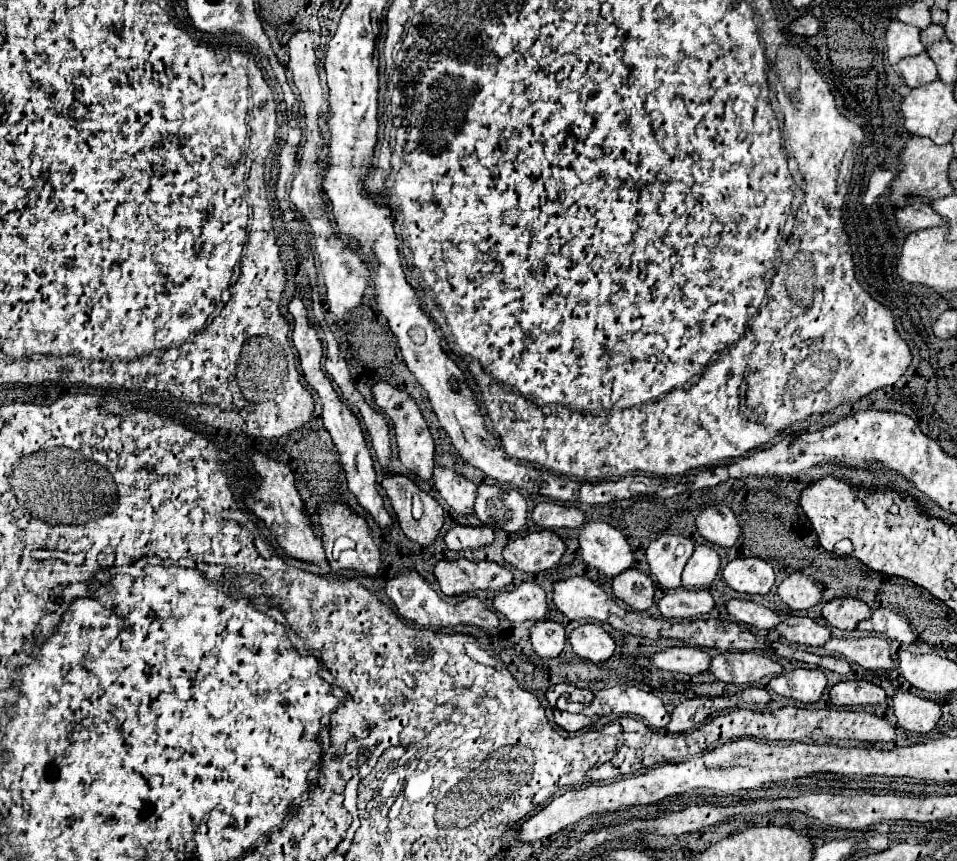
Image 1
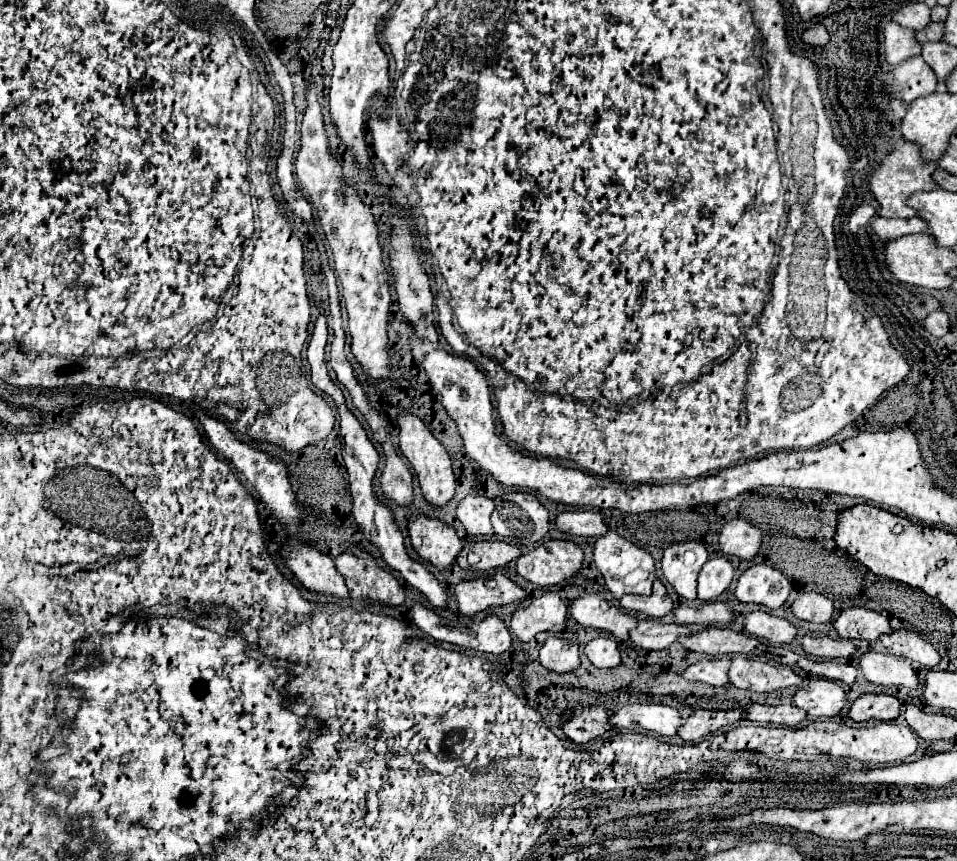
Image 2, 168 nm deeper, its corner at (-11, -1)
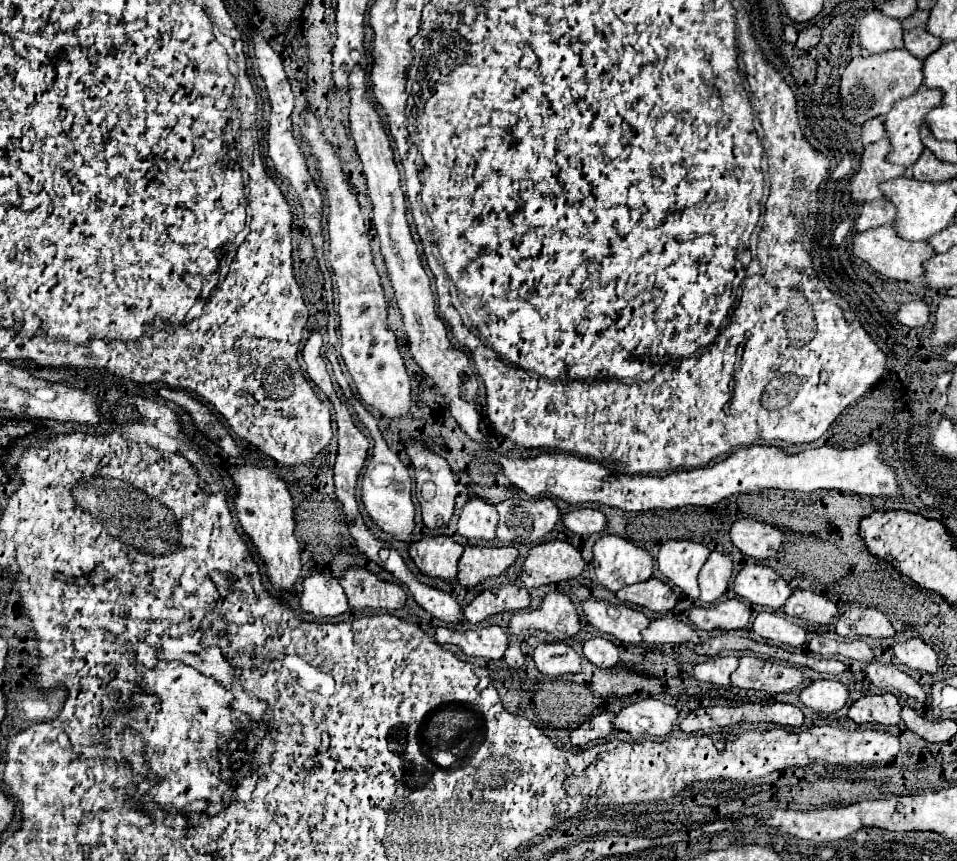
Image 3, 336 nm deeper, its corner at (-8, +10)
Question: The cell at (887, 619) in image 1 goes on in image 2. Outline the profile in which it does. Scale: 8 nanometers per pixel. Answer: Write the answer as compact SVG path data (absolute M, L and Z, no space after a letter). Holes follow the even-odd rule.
M907 627L893 629L893 633L879 637L879 641L887 647L891 655L911 659L919 665L925 665L925 669L933 669L939 663L939 653L935 651L935 647L923 641L919 633L915 633L913 629Z

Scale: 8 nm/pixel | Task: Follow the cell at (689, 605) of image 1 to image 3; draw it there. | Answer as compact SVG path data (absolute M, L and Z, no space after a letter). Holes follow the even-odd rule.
M732 598L726 602L720 602L712 608L694 608L690 612L690 622L706 632L712 630L742 630L750 624L750 608Z

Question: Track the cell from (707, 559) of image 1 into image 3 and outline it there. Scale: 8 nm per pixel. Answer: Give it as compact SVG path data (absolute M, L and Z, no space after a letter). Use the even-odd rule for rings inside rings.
M712 552L698 576L700 602L706 602L706 604L716 602L728 590L730 580L732 580L730 556L720 554L720 552Z

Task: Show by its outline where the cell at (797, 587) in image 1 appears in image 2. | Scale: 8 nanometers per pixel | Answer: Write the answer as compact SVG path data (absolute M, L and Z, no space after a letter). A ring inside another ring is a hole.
M799 591L797 599L791 603L791 609L795 617L813 621L813 623L825 623L831 619L833 613L833 601L817 591Z

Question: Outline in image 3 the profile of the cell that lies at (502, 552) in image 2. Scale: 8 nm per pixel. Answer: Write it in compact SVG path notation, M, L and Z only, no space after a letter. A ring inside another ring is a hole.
M466 546L458 564L458 582L462 588L472 590L480 582L500 576L506 568L510 568L516 562L516 558L518 550L514 546L504 548Z

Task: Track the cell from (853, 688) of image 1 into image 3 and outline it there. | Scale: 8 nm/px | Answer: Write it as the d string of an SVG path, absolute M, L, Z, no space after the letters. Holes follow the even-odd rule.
M894 694L864 696L850 706L848 718L856 724L876 722L882 726L894 726L900 724L900 710L902 706Z

